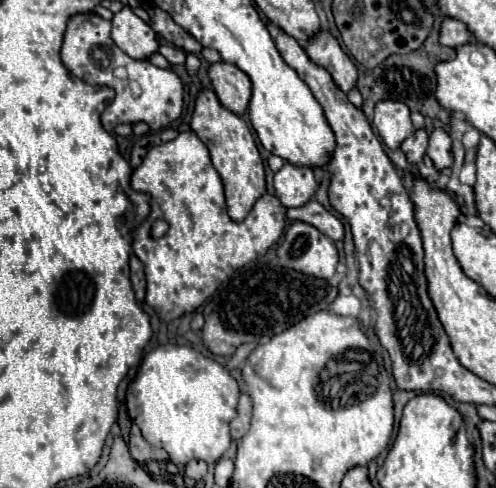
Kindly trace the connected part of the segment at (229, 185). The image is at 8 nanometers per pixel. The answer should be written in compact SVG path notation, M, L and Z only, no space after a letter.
M202 89L196 97L196 107L194 107L190 127L200 137L200 141L208 147L212 165L222 177L228 215L234 221L242 221L250 213L256 199L266 193L265 165L263 159L260 159L248 123L238 115L234 115L232 111L224 109L212 89Z

